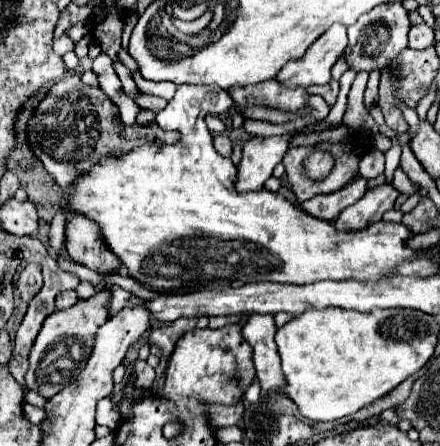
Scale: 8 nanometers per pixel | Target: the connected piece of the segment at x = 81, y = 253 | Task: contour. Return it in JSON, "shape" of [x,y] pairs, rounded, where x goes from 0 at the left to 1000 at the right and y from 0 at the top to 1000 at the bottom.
{"shape":[[[168,480],[150,502],[150,561],[168,587],[227,614],[264,610],[273,601],[273,583],[236,552],[218,498],[186,480]]]}

